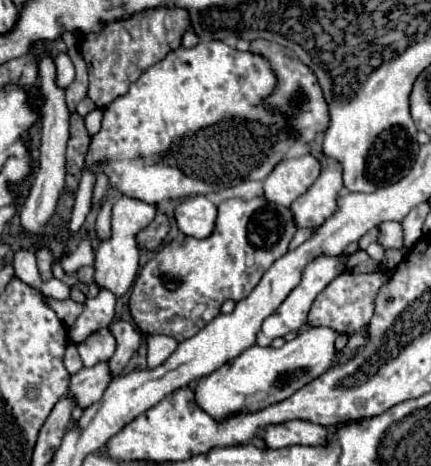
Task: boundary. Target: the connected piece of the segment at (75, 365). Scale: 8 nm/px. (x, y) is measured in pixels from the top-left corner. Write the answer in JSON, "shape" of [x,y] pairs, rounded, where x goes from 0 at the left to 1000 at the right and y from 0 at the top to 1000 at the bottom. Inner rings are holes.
{"shape":[[[169,738],[155,742],[151,764],[146,764],[146,781],[151,781],[151,790],[155,790],[160,803],[174,803],[174,798],[183,798],[193,790],[193,777],[183,768],[183,755],[179,755],[179,747]]]}

